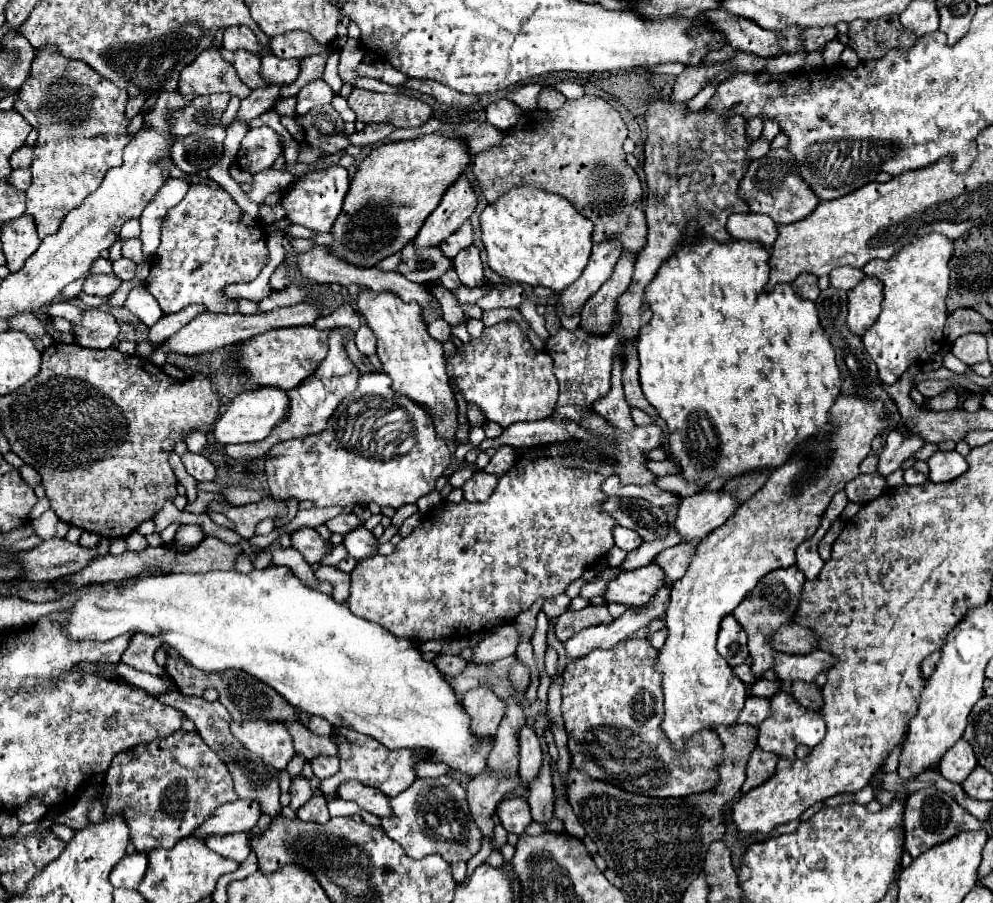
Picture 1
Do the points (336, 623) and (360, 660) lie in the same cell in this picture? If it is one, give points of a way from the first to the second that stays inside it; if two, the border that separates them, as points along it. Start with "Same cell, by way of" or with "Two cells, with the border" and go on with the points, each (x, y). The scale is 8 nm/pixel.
Same cell, by way of (352, 642)

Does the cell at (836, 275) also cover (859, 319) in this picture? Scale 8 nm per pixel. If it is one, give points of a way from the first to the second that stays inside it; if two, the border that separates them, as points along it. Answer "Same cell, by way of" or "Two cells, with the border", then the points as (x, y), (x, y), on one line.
Two cells, with the border (847, 292), (850, 291), (850, 289), (853, 289), (865, 277), (865, 275)

